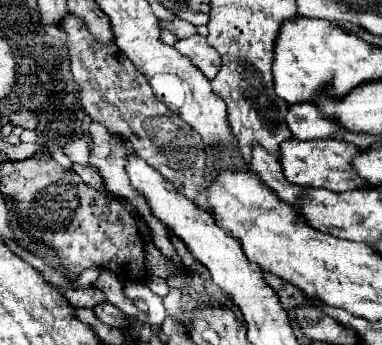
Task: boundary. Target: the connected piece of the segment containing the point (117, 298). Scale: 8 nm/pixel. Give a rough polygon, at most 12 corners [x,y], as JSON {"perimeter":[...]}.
{"perimeter":[[100,270],[98,289],[107,301],[130,318],[147,322],[148,313],[140,311],[124,296],[124,282],[111,271]]}

